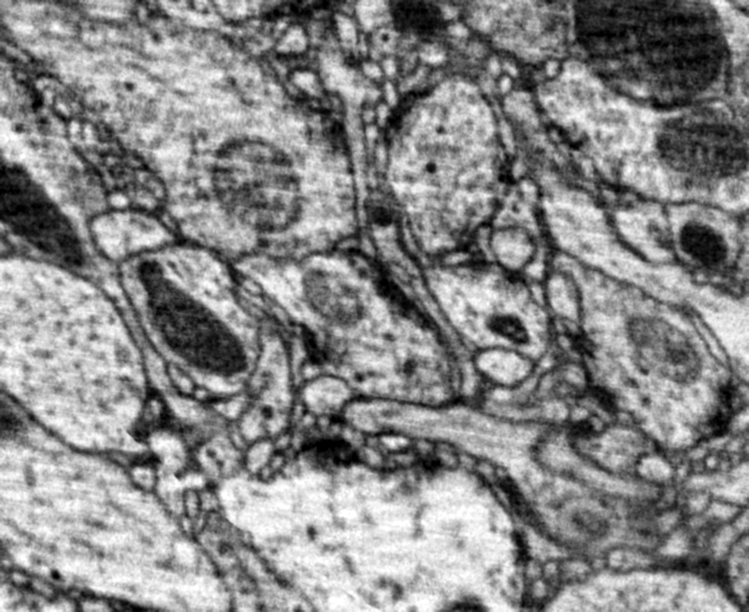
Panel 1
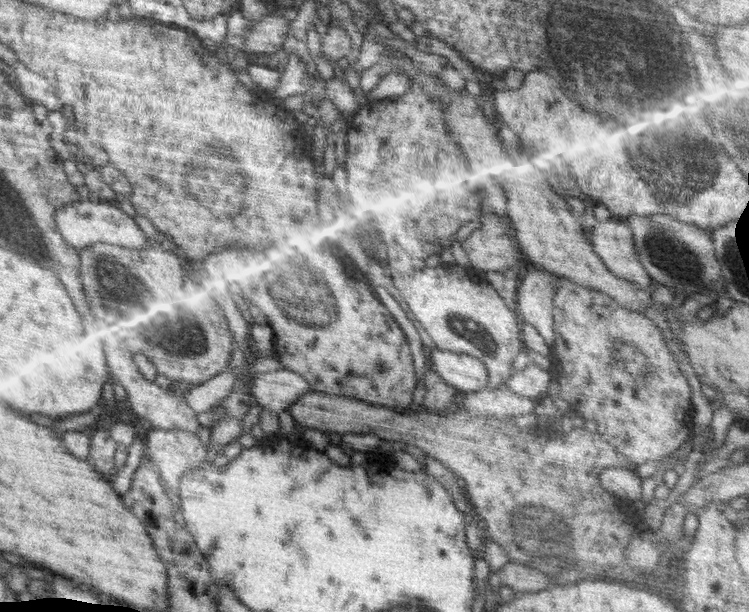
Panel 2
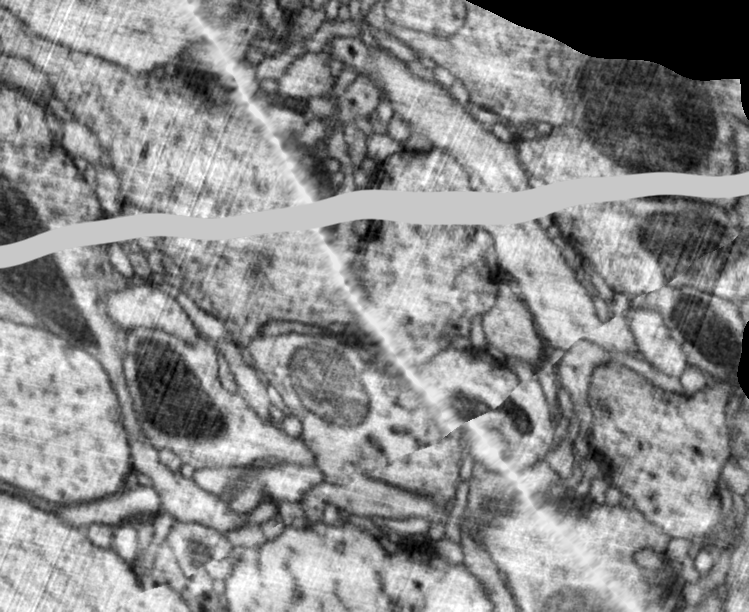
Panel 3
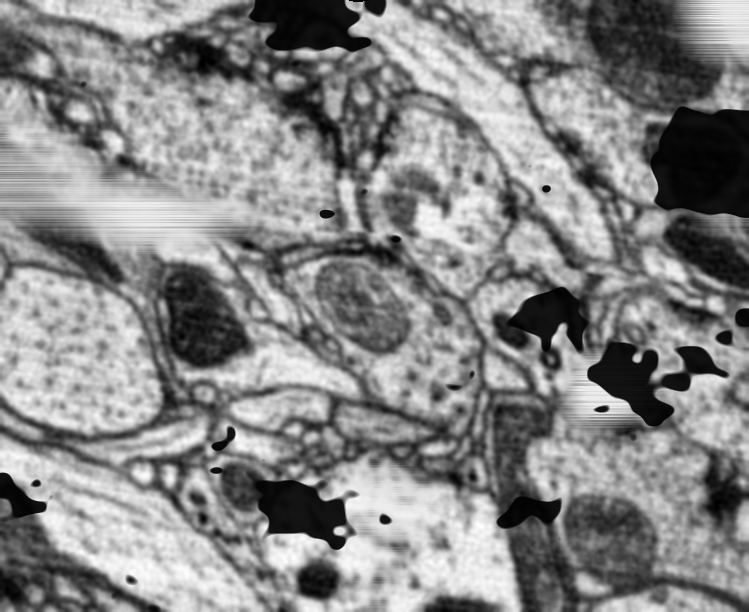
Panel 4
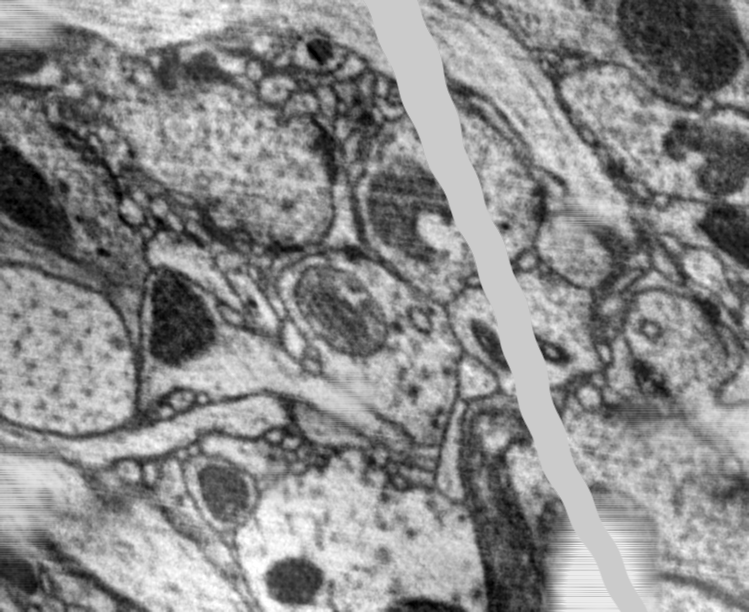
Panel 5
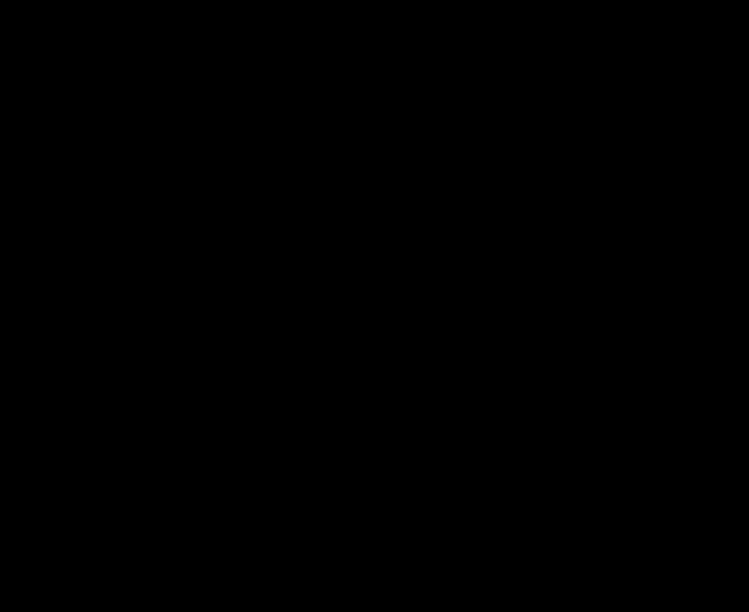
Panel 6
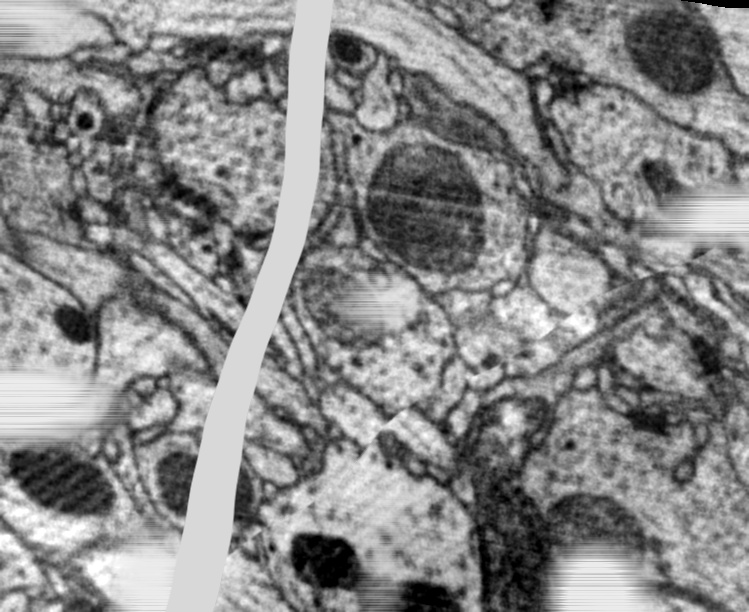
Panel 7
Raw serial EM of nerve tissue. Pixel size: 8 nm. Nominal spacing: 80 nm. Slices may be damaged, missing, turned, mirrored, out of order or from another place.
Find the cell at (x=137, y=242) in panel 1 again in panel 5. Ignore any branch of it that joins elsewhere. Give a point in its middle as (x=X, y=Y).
(x=168, y=250)

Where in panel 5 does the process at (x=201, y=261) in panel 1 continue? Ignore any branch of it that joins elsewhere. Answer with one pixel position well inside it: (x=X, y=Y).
(x=185, y=344)

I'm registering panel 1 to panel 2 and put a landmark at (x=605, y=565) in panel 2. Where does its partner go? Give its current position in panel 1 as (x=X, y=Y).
(x=652, y=554)

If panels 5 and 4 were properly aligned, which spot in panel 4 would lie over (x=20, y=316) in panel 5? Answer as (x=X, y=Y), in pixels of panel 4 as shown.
(x=37, y=314)

